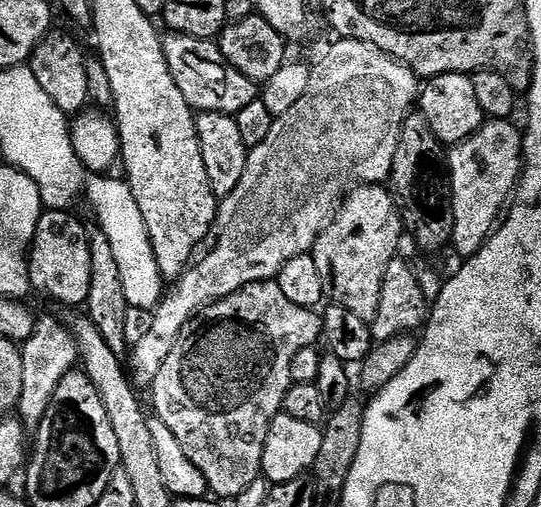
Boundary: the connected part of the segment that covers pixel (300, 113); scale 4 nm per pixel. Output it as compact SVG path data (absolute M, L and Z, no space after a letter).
M338 38L334 40L334 43L327 48L326 55L318 63L313 63L310 66L310 79L308 80L308 88L304 88L304 96L300 96L300 100L296 100L296 104L292 104L292 108L288 108L288 112L277 115L271 124L271 131L268 136L259 145L249 149L248 164L244 168L244 176L240 180L240 184L236 184L235 190L228 197L219 201L218 215L214 221L212 237L209 239L208 245L187 266L186 271L176 279L173 283L174 290L167 289L162 301L154 307L154 319L152 320L152 328L149 330L148 336L144 336L144 340L140 340L140 344L136 344L128 354L128 374L135 387L153 387L156 376L160 376L160 368L164 364L164 360L168 360L168 352L172 352L172 348L178 342L183 331L201 315L202 311L208 309L213 302L219 302L222 298L232 296L232 292L236 292L248 284L277 279L278 274L284 268L284 264L288 264L288 260L296 260L296 256L311 253L316 240L320 236L320 232L325 230L327 224L330 223L331 218L334 217L334 214L342 204L343 198L346 197L351 188L356 186L377 186L389 179L392 172L392 160L396 156L396 144L400 140L402 121L406 119L407 114L415 109L416 99L419 97L419 94L420 79L418 75L412 73L402 62L398 62L392 56L385 54L380 48L376 48L367 42L352 40L351 38Z

